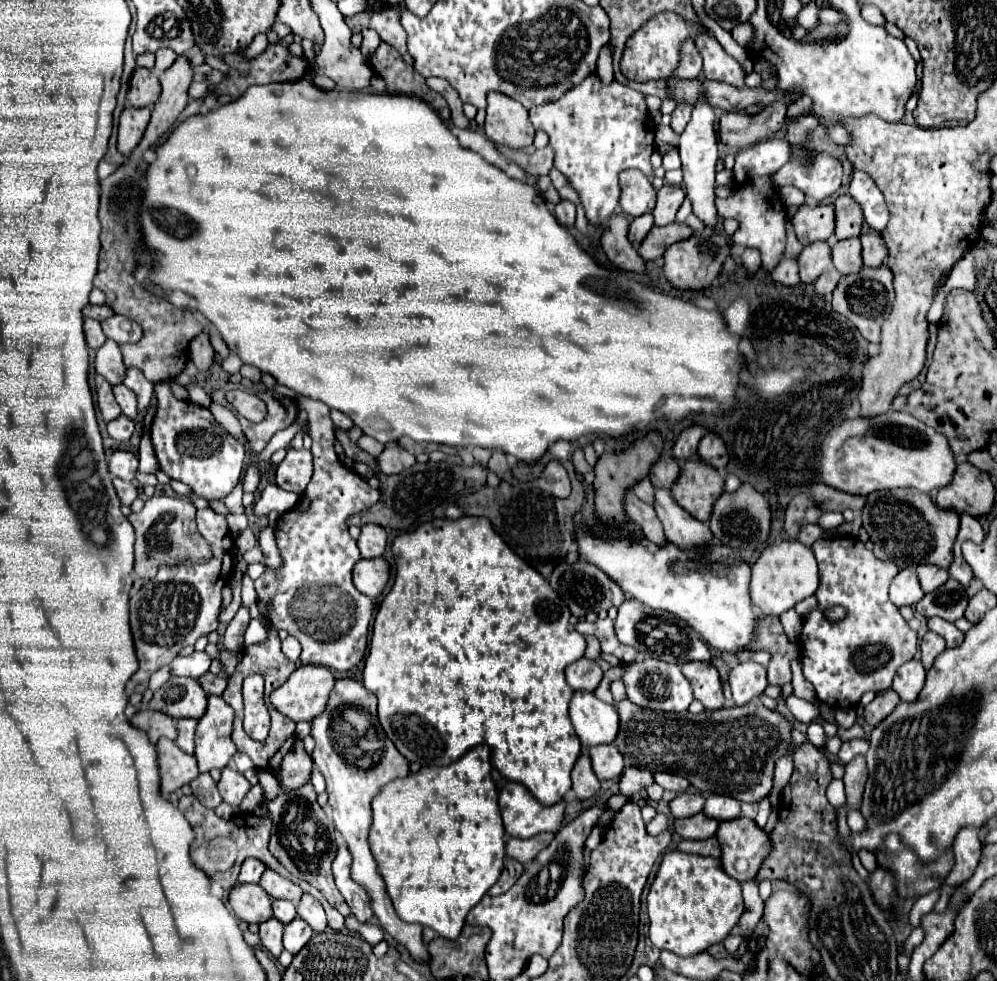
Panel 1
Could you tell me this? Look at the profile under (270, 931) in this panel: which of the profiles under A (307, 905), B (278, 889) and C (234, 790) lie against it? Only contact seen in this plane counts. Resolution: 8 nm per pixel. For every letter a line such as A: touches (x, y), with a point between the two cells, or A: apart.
A: apart
B: apart
C: apart

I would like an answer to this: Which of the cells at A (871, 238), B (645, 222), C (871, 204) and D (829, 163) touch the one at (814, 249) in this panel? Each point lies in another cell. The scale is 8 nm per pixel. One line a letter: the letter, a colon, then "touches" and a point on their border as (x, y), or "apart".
A: apart
B: apart
C: apart
D: apart

